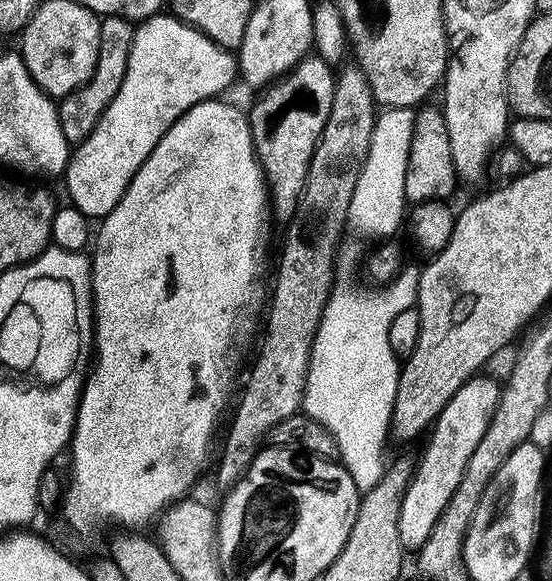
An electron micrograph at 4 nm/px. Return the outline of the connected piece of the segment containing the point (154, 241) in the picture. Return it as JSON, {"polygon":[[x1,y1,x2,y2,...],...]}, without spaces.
{"polygon":[[215,98,213,100,205,100,196,106,192,106,183,116,177,120,171,128,166,129,166,133,160,138,160,142,152,150,152,154,148,154,148,158,140,166,140,170,136,170,136,174,132,178,132,182,124,190,124,194,120,198,120,202,116,202,116,206,109,214,101,217,99,226,96,228,96,239,93,241,92,263,90,265,90,277,92,278,92,290,94,291,94,319,92,321,92,363,89,365,86,374,86,383,82,385,82,395,78,397,78,417,74,420,74,434,70,437,68,445,68,453,70,452,70,478,68,474,68,483,64,488,64,495,60,503,60,511,66,519,66,524,74,532,86,536,89,532,94,532,97,528,102,528,106,523,124,524,128,530,145,529,145,524,153,525,155,521,161,517,162,513,170,507,171,504,177,504,179,500,187,495,186,492,198,480,198,475,206,468,206,459,210,456,210,443,214,440,214,431,218,428,218,423,222,420,222,411,226,408,226,403,230,400,230,395,234,392,234,379,238,376,238,352,234,349,234,343,238,340,238,331,242,328,242,323,249,316,254,315,258,306,267,299,268,284,262,279,266,276,266,223,272,220,272,205,270,202,270,193,265,176,262,175,262,167,258,165,258,158,254,154,254,139,250,133,250,122,245,111,242,112,238,108,233,108,230,104,225,104,225,99]]}

